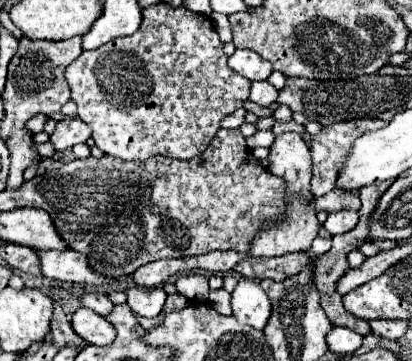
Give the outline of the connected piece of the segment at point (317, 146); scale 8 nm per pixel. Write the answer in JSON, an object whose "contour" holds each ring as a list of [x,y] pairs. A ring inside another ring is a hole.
{"contour":[[[362,118],[350,120],[350,122],[338,122],[322,128],[316,136],[312,136],[310,142],[310,154],[312,154],[312,164],[314,164],[314,176],[311,179],[311,191],[314,197],[320,197],[335,188],[334,183],[338,176],[338,168],[346,159],[350,146],[354,138],[362,136],[364,132],[376,130],[388,125],[388,122],[380,119]]]}

